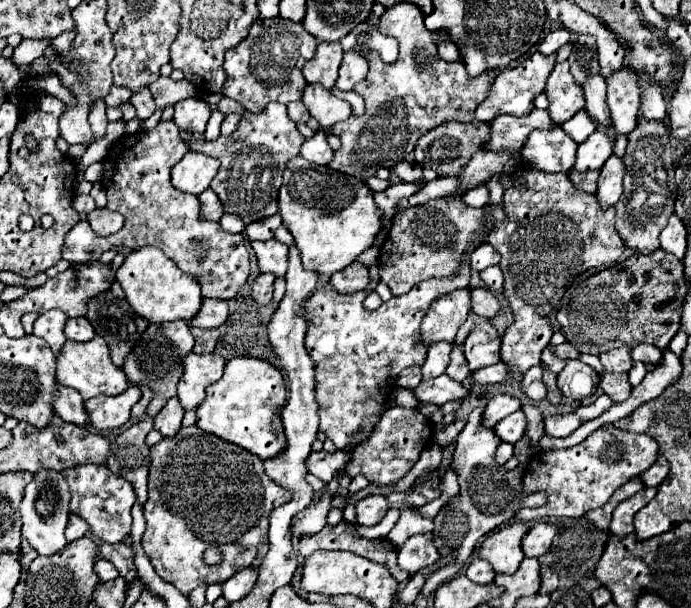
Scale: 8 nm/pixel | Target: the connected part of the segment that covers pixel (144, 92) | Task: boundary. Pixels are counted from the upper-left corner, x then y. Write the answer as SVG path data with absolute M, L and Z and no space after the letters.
M139 88L133 96L131 96L131 100L129 100L131 104L133 104L133 108L137 110L137 118L141 118L141 120L147 120L153 112L155 112L155 102L153 102L153 98L151 98L151 92L147 90L147 88Z

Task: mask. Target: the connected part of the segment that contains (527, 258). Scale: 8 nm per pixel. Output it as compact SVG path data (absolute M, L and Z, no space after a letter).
M517 164L513 176L517 176L521 184L505 192L507 218L495 226L495 230L491 232L491 240L493 248L501 254L499 266L505 276L505 298L511 302L511 310L515 314L513 328L509 328L503 336L501 360L509 368L525 374L533 364L541 362L541 352L553 336L547 314L557 306L557 302L565 296L567 288L579 274L591 268L615 264L623 254L625 244L615 232L615 208L599 208L595 194L577 190L567 174L547 174L539 168L525 168L525 164Z

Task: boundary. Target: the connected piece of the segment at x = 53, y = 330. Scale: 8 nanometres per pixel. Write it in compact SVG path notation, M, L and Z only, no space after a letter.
M49 310L35 320L33 334L43 338L49 344L49 348L55 352L55 356L61 354L61 348L67 340L65 334L63 334L65 322L67 322L67 316L61 310Z

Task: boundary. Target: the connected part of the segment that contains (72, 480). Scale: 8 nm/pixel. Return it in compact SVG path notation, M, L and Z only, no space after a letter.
M81 464L81 466L65 470L63 474L71 488L71 512L79 514L91 526L91 532L99 540L117 544L125 536L129 536L131 508L137 498L135 498L133 486L127 480L109 472L105 464Z

